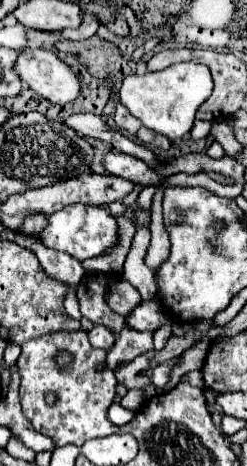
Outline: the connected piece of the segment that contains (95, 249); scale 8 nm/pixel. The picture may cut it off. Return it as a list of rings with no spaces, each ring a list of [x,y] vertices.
[[[72,203],[66,209],[60,209],[50,215],[50,225],[42,231],[42,243],[50,249],[72,255],[78,261],[86,261],[90,257],[106,253],[118,243],[118,223],[116,217],[102,205]]]

